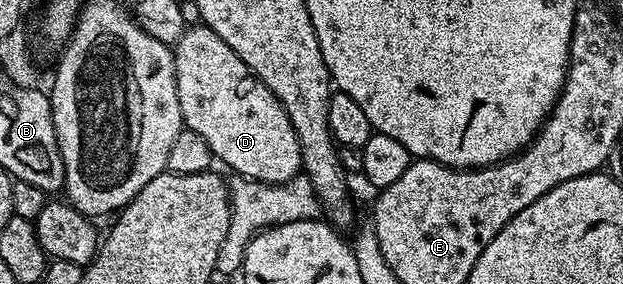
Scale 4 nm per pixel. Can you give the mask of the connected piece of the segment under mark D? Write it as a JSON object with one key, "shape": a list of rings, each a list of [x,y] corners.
{"shape":[[[207,26],[185,27],[182,38],[174,45],[172,57],[178,86],[178,106],[182,110],[184,128],[194,130],[210,146],[213,157],[220,160],[235,175],[263,184],[285,184],[301,175],[300,143],[294,134],[294,126],[276,95],[248,69],[246,62],[214,34]]]}

